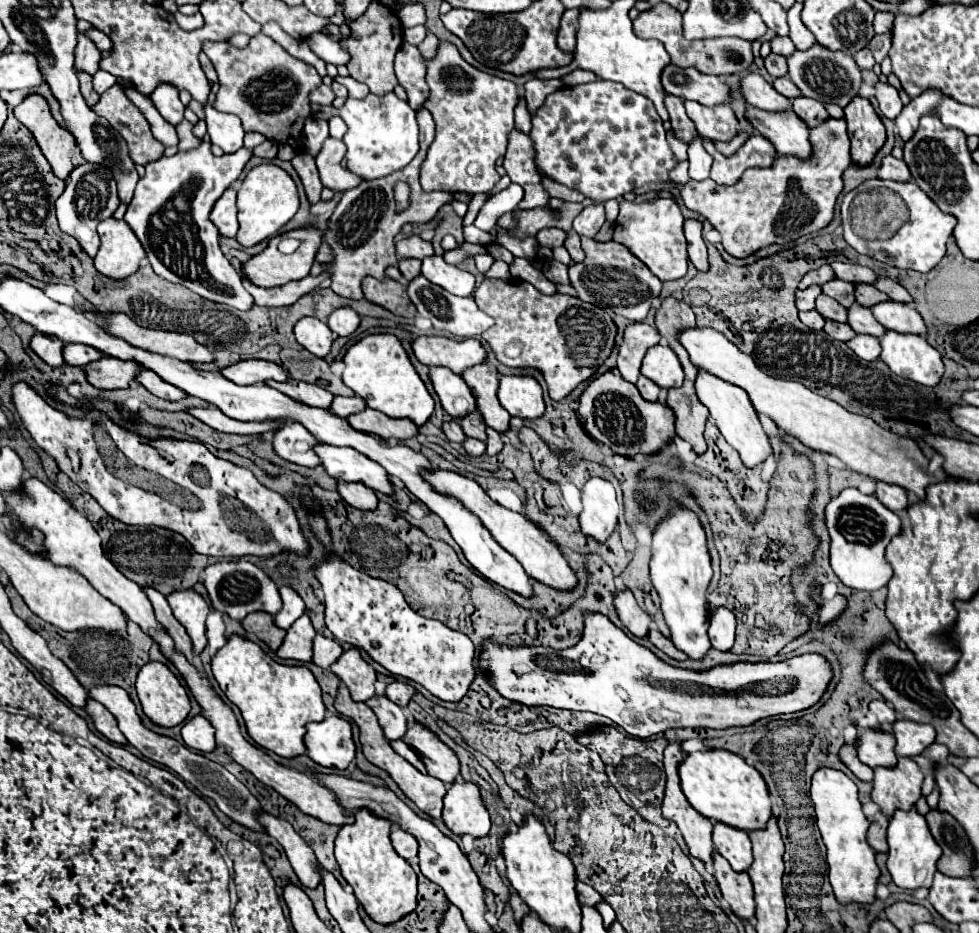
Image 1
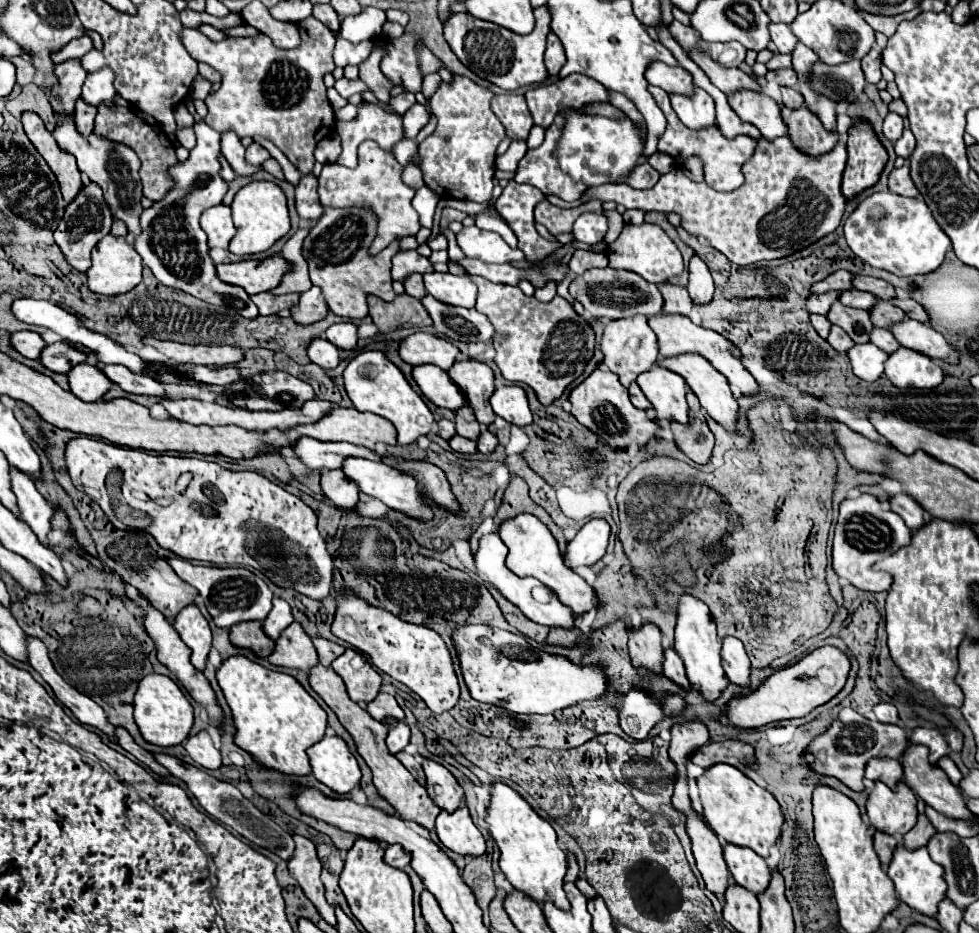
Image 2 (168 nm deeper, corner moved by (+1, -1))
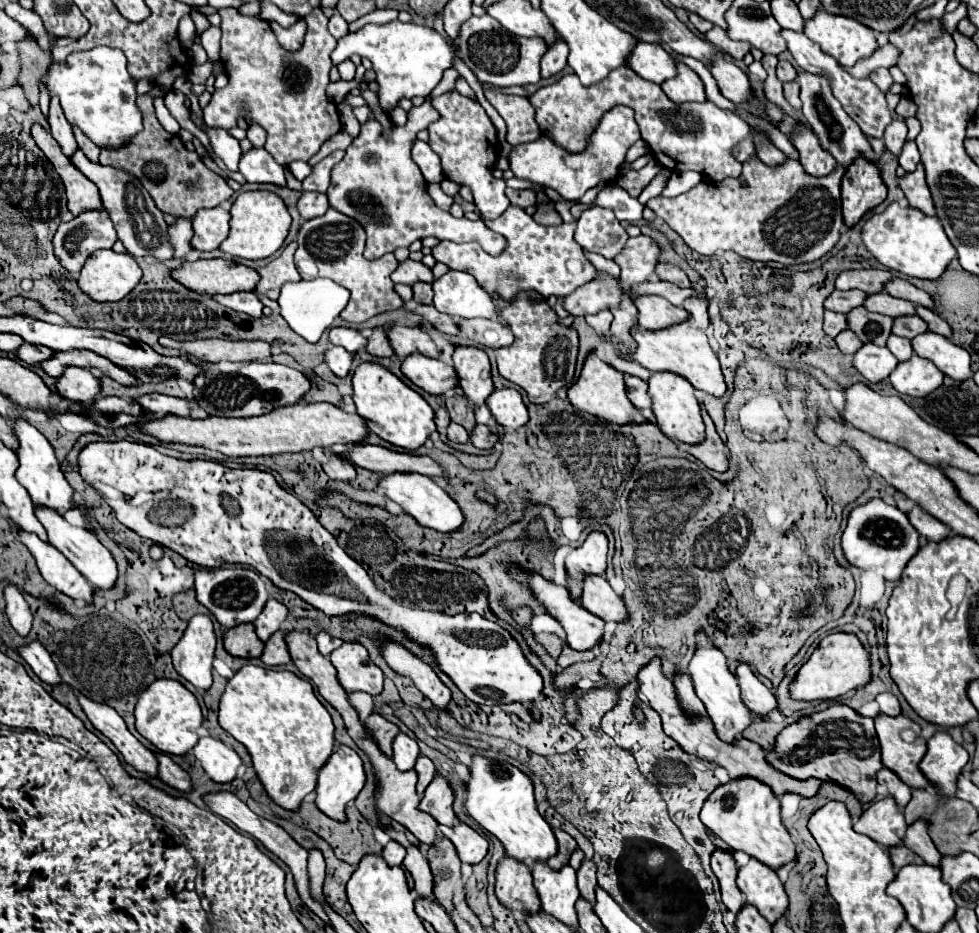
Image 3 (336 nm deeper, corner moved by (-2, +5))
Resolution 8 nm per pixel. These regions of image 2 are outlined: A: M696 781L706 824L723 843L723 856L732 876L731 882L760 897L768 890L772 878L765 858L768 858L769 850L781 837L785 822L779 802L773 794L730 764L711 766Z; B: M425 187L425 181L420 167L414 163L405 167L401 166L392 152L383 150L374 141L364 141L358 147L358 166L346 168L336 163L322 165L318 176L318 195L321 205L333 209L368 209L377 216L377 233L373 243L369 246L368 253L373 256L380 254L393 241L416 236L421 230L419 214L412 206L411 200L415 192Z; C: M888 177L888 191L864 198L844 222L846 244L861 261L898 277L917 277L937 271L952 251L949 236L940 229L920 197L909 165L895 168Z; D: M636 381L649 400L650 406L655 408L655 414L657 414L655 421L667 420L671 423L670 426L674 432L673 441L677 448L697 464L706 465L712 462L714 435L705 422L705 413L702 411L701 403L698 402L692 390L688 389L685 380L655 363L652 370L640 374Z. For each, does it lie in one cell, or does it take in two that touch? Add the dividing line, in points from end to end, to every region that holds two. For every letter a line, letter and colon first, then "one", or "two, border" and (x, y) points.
A: two, border (723, 844), (728, 843), (748, 847), (764, 859)
B: two, border (404, 167), (401, 178), (415, 191)
C: two, border (888, 191), (890, 190), (902, 196), (919, 197)
D: two, border (688, 389), (685, 398), (688, 405), (689, 420), (686, 424), (671, 423)

